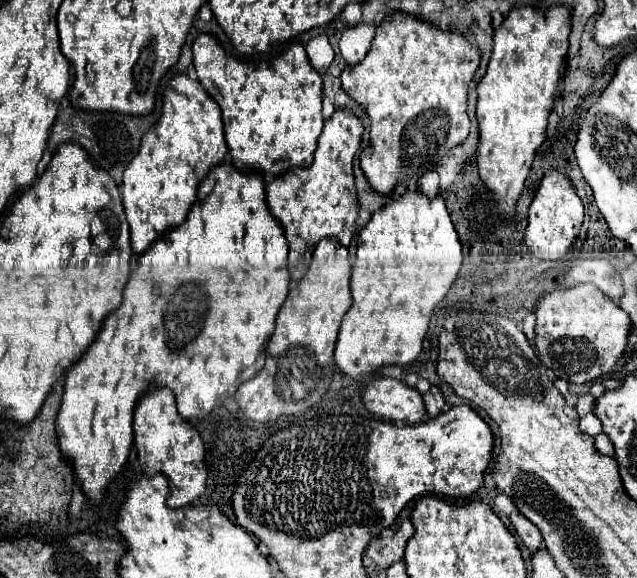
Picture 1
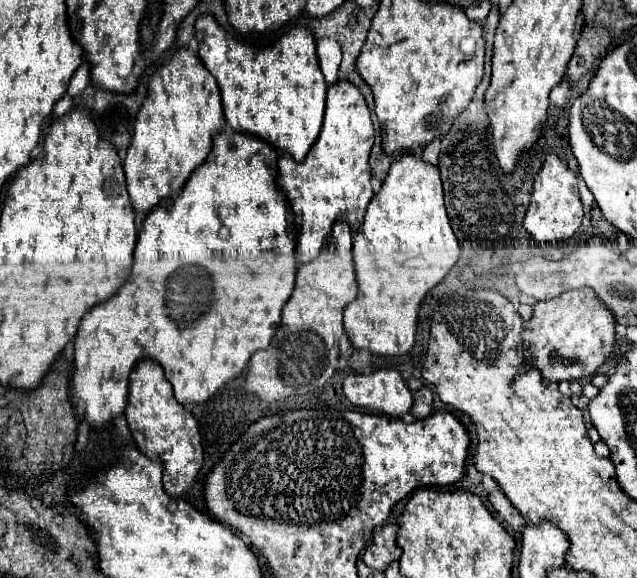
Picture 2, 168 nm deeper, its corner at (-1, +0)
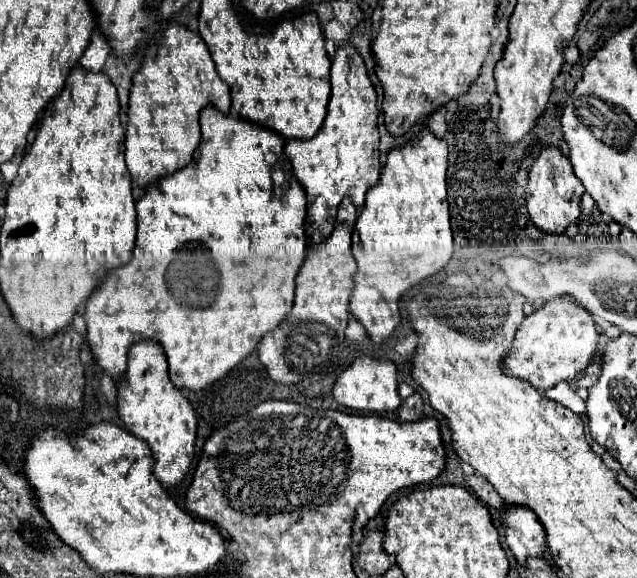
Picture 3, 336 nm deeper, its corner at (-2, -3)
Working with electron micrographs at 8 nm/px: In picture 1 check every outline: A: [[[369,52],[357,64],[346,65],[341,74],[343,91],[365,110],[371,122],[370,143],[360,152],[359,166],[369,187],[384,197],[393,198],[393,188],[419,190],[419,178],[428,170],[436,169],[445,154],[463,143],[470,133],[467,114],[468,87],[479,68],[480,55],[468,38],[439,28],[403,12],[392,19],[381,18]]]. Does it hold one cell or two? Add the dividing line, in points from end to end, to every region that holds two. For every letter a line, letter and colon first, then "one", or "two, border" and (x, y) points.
A: one

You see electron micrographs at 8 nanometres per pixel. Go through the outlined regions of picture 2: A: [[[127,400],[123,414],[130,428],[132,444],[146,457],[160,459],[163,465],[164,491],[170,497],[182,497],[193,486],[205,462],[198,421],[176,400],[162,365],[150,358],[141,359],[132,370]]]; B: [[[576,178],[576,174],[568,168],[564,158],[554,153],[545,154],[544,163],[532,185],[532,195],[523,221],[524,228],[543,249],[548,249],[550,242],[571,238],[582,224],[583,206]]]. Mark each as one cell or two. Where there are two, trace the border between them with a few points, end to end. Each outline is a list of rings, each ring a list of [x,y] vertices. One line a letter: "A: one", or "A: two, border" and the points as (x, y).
A: one
B: one

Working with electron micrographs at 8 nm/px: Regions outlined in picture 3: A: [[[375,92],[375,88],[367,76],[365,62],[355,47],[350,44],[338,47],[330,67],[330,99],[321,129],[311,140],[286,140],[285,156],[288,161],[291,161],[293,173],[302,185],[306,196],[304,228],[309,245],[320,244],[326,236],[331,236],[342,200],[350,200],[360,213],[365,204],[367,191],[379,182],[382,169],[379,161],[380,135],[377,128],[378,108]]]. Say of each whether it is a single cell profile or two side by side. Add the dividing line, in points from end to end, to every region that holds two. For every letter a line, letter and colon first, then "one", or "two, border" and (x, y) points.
A: one

